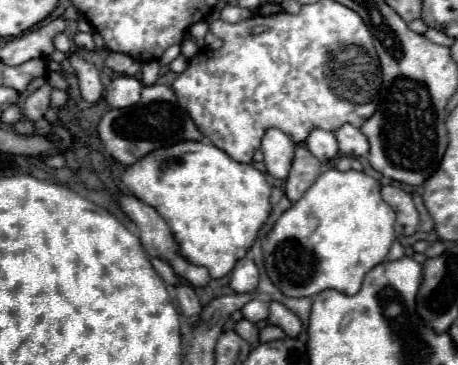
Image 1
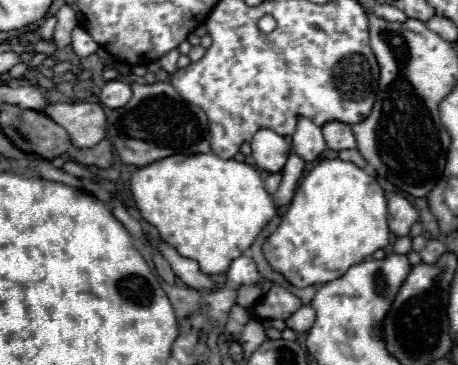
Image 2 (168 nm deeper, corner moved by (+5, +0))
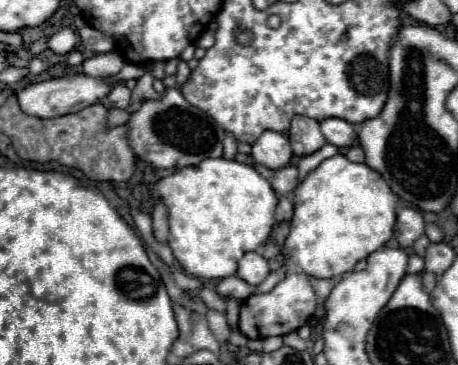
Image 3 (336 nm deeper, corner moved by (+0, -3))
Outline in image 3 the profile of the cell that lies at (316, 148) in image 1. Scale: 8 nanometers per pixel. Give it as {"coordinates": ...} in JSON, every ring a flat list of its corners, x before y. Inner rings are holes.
{"coordinates":[[296,115,292,119,288,137,290,137,290,143,292,143,292,151,298,157,312,155,326,143,326,139,320,131,320,123,316,119,310,119,310,117,304,117,304,115]]}

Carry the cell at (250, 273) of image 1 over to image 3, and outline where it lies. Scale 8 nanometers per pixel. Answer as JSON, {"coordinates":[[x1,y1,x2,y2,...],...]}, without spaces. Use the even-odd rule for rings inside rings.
{"coordinates":[[246,253,238,263,238,273,236,275,240,279,244,279,246,283,256,287,266,279,268,273,270,273,268,261,260,253]]}

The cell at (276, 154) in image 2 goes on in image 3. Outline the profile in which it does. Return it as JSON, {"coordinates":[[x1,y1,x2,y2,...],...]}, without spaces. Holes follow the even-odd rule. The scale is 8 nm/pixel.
{"coordinates":[[264,131,252,145,252,157,256,163,268,169,282,169,292,159,292,147,286,135,276,131]]}

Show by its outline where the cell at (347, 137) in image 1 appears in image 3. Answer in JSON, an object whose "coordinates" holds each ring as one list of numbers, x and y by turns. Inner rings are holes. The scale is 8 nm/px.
{"coordinates":[[336,117,324,119,320,123,320,129,322,129,322,135,326,137,326,141,340,149,346,149,356,143,356,133,354,133,352,123,344,121,344,119,336,119]]}

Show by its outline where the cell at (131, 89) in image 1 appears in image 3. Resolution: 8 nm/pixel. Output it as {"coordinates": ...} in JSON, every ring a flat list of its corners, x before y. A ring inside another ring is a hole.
{"coordinates":[[116,83,108,95,108,101,112,107,118,107,118,109,126,109,130,105,130,95,132,91,124,85,124,83]]}

